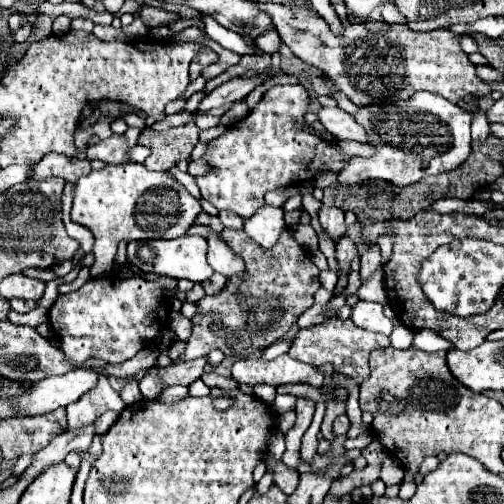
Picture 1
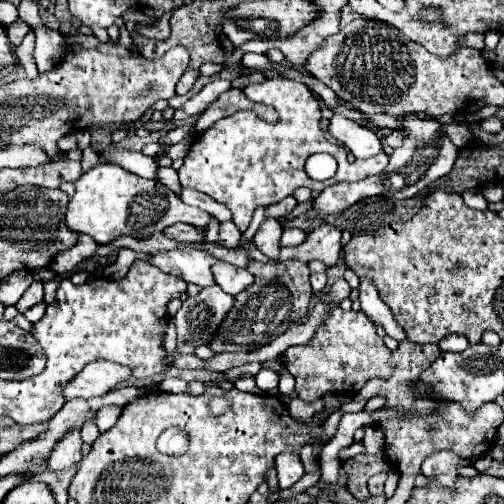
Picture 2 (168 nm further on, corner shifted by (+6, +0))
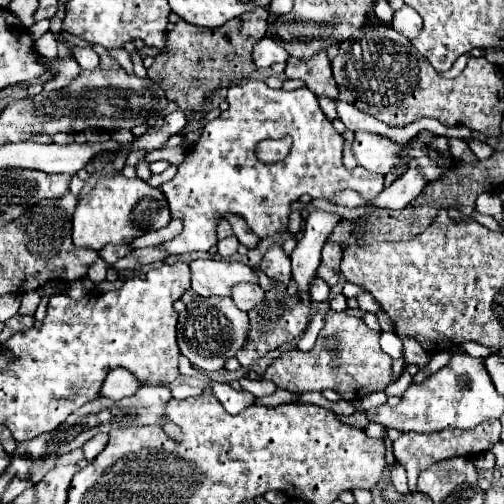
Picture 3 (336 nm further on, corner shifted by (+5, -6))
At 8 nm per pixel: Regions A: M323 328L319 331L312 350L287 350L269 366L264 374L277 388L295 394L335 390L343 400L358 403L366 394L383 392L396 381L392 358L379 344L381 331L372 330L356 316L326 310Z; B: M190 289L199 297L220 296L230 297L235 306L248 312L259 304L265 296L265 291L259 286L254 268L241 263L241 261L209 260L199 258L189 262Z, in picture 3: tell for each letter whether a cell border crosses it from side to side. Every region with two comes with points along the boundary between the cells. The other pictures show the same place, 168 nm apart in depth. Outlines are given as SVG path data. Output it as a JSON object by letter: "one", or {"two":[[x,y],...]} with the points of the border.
{"A":"one","B":{"two":[[257,283],[249,281],[235,283],[230,288],[230,296]]}}

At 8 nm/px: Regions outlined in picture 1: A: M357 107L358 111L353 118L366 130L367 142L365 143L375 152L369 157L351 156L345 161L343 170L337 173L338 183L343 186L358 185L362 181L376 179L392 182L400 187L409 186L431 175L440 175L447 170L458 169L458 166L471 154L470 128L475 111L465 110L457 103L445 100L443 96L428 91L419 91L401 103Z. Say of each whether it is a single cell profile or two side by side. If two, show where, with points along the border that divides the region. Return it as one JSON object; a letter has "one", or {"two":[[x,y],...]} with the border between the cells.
{"A":"one"}

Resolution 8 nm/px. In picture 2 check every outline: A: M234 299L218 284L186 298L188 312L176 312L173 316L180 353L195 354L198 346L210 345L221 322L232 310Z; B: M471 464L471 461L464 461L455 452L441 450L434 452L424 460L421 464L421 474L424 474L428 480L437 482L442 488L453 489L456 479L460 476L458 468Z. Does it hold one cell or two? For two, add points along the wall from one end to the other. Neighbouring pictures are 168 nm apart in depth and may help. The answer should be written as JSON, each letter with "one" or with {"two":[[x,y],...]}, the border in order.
{"A":"one","B":"one"}

